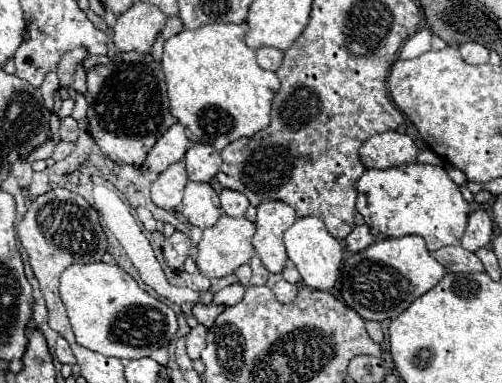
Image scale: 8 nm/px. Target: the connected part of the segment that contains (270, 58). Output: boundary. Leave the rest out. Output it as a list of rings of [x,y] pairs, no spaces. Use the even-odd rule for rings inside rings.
[[[260,48],[256,50],[256,60],[260,64],[260,68],[264,70],[278,70],[278,66],[282,64],[284,52],[278,48]]]

